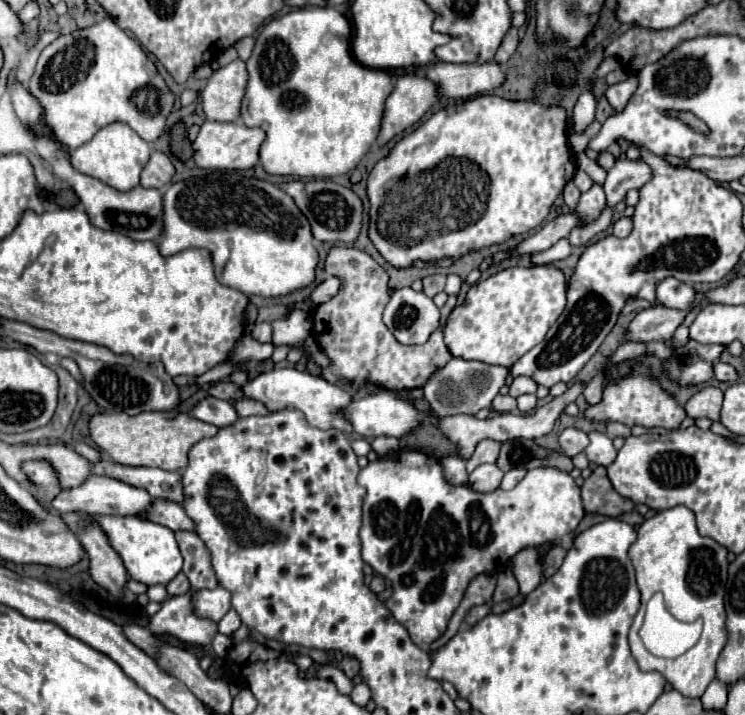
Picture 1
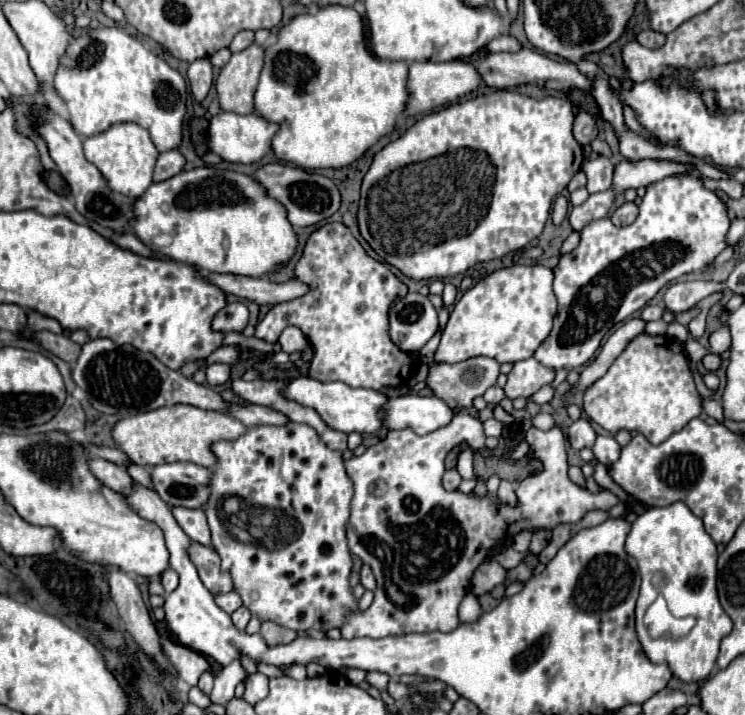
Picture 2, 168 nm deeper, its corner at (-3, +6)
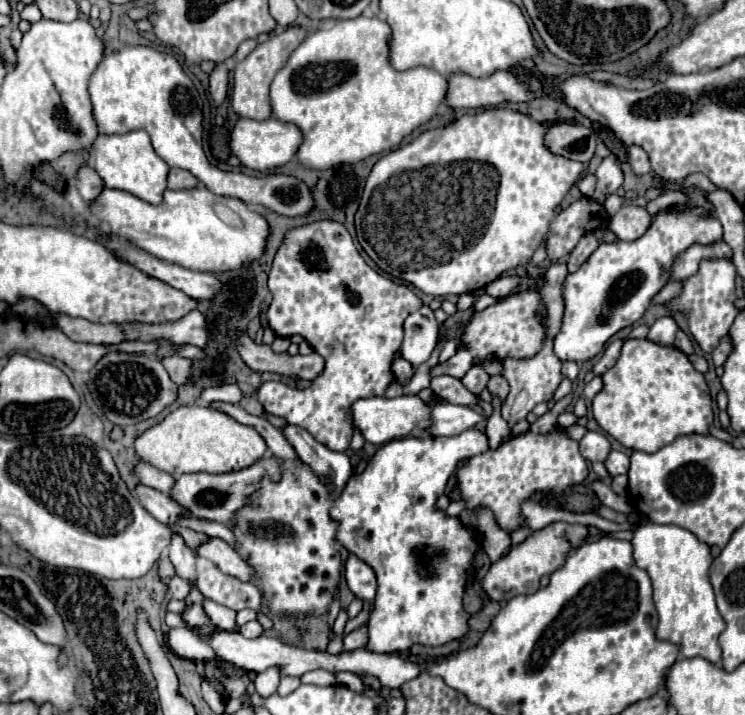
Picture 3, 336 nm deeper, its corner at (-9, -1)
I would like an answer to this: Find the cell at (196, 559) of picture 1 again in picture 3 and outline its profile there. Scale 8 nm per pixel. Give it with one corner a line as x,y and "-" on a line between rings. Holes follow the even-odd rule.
210,567
210,569
204,569
198,573
198,589
212,601
228,607
228,609
234,609
234,611
240,611
240,609
254,609
254,611
260,611
260,591
252,585
252,583
244,583
232,575
226,575
222,573
218,567

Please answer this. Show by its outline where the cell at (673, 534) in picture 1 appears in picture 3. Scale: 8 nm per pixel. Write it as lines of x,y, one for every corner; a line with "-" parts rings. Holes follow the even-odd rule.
642,521
634,529
632,547
636,565
652,579
652,599
658,611
656,637
678,645
682,657
704,657
710,663
718,663
722,659
718,637
726,629
726,623
716,609
714,589
708,577
712,565
710,545
684,527

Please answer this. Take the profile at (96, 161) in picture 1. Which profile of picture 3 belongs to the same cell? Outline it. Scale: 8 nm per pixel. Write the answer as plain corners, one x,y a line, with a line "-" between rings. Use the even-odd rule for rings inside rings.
130,131
124,135
108,135
108,137
100,135
92,145
92,157
94,167
108,189
128,191
152,205
162,203
162,193
166,189
166,175
170,167
156,155
150,143
150,135
146,131

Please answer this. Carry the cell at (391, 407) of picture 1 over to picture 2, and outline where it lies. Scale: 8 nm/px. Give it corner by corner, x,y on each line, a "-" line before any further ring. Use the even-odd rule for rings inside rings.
398,396
390,398
382,408
380,418
388,430
412,428
416,434
430,434
450,424
454,410
438,396

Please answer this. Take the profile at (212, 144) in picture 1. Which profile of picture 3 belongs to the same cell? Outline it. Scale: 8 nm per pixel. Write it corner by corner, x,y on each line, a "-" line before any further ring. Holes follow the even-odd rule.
238,119
238,123
230,131
230,151
240,159
244,167
250,167
254,171
266,171
288,163
296,155
300,139
300,129
292,123
280,123
278,119

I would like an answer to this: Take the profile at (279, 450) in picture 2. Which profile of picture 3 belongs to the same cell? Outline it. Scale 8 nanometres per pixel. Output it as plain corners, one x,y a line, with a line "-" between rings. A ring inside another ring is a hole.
280,459
282,479
272,481
270,477
262,477
260,489
256,489
248,503
238,509
232,517
232,533
236,535
234,551
242,555
242,559
254,569
252,583
260,589
268,609
272,615
304,615
304,617
320,617
328,613
332,601
340,593
340,577
342,577
342,557
336,549
336,531
338,521
330,517
330,509
334,507
336,495
334,485
324,483
324,477
318,471
312,471
308,463
296,459
-
276,523
278,535
276,537
264,537
264,529

